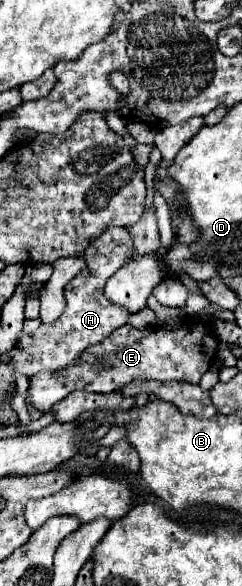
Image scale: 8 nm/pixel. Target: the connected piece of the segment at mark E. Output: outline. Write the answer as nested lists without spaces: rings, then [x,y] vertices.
[[[191,318],[177,330],[167,330],[159,326],[137,330],[131,326],[121,326],[101,344],[87,348],[81,354],[81,360],[77,360],[75,366],[65,368],[65,372],[37,374],[27,390],[27,402],[39,412],[49,412],[49,408],[55,402],[63,400],[67,394],[75,390],[105,394],[105,392],[115,392],[135,380],[157,380],[157,382],[181,380],[197,384],[213,364],[217,346],[219,338],[211,330],[211,326]]]

